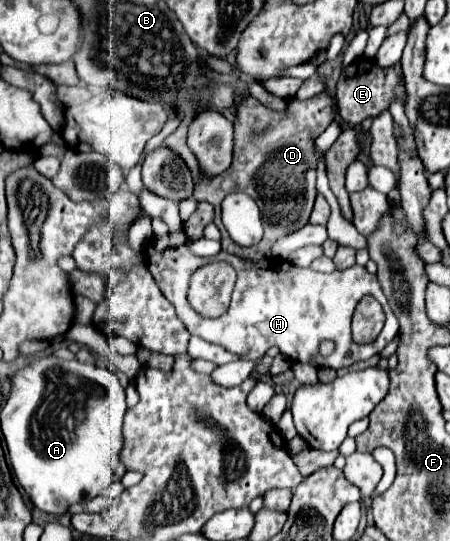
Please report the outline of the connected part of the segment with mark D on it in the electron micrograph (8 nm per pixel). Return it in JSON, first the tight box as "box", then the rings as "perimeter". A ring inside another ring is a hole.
{"box":[164,93,336,259],"perimeter":[[[328,93],[314,95],[306,101],[298,101],[294,97],[286,99],[286,113],[274,111],[262,105],[252,95],[246,95],[236,105],[234,117],[234,155],[232,165],[226,173],[216,177],[204,177],[200,173],[200,165],[196,155],[186,145],[186,131],[188,125],[182,123],[172,135],[166,137],[164,145],[176,151],[188,165],[192,179],[194,179],[194,197],[198,201],[208,201],[216,207],[214,223],[220,223],[220,203],[228,193],[244,191],[252,195],[262,211],[264,221],[264,237],[254,247],[236,247],[234,241],[224,233],[222,249],[232,255],[246,257],[246,259],[264,259],[270,257],[270,247],[282,235],[288,235],[308,223],[312,213],[312,205],[316,199],[316,157],[312,141],[334,121],[336,115],[336,99]]]}

